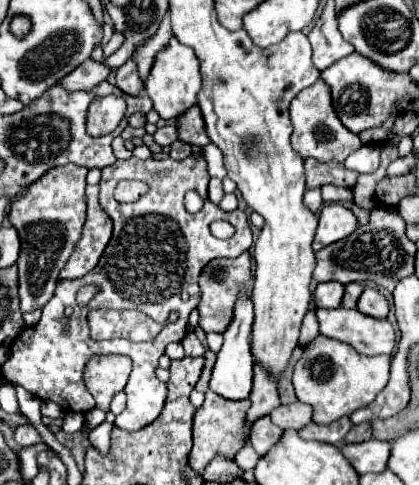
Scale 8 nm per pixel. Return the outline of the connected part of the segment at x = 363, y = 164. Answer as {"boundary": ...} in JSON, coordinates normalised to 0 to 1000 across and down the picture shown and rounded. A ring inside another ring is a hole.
{"boundary":[[[864,299],[821,332],[821,340],[854,357],[893,357],[902,332],[907,332],[907,299]]]}

